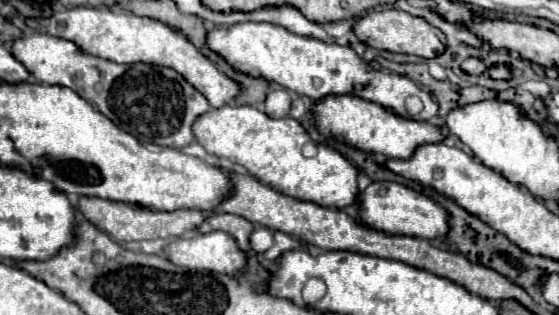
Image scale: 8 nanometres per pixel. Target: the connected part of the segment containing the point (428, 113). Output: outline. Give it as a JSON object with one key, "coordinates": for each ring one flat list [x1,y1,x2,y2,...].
{"coordinates":[[246,21,246,23,234,23,228,27,212,29,206,35,206,47,218,53,226,63,230,63,234,71,240,71,248,77,262,77,268,83,278,83,280,87,310,99,322,99,332,93,340,93,340,95,354,93,358,97,364,97,372,103,390,109,400,117,408,117,404,101,406,97,416,95,424,103,424,109,420,115,414,115,414,119,430,121,438,113,438,105,432,101,432,97,426,91,416,87,414,81,396,73,374,71,352,47,340,47,318,39,306,39,274,23]]}

